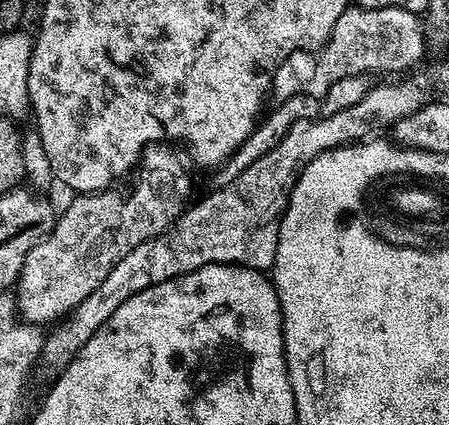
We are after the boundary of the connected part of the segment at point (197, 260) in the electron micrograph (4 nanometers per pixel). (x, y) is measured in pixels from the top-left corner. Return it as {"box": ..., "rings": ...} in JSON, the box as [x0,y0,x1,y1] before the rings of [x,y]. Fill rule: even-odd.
{"box":[41,80,428,369],"rings":[[[402,80],[399,84],[375,83],[368,94],[364,94],[356,106],[348,106],[348,110],[340,110],[328,118],[296,122],[296,126],[292,126],[288,134],[284,134],[268,154],[264,154],[264,158],[252,162],[236,182],[211,191],[211,196],[199,204],[191,203],[166,231],[140,242],[136,250],[124,254],[124,258],[108,270],[108,278],[104,278],[104,282],[100,282],[100,286],[96,286],[96,290],[92,290],[92,294],[74,308],[65,322],[55,327],[59,328],[51,336],[49,333],[45,337],[41,359],[55,364],[55,369],[65,368],[86,345],[88,338],[92,338],[92,334],[96,334],[96,330],[100,330],[100,326],[104,326],[104,322],[108,322],[108,318],[112,318],[112,314],[116,314],[132,294],[140,294],[140,290],[148,290],[148,286],[168,282],[209,264],[273,269],[278,226],[282,222],[282,213],[286,211],[288,194],[295,191],[302,173],[309,169],[313,160],[333,148],[365,141],[375,134],[385,133],[382,132],[385,128],[386,131],[393,129],[396,122],[416,114],[416,110],[426,103],[428,96],[425,90],[414,80]]]}

